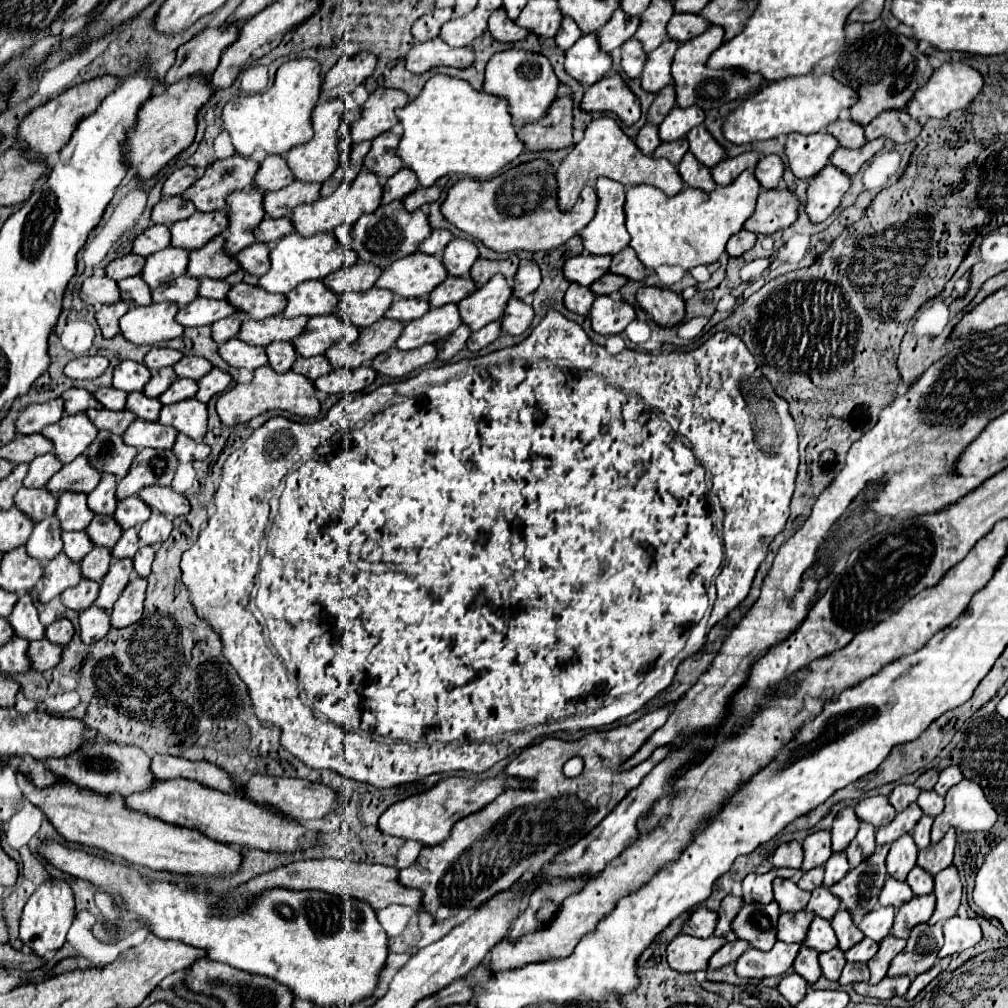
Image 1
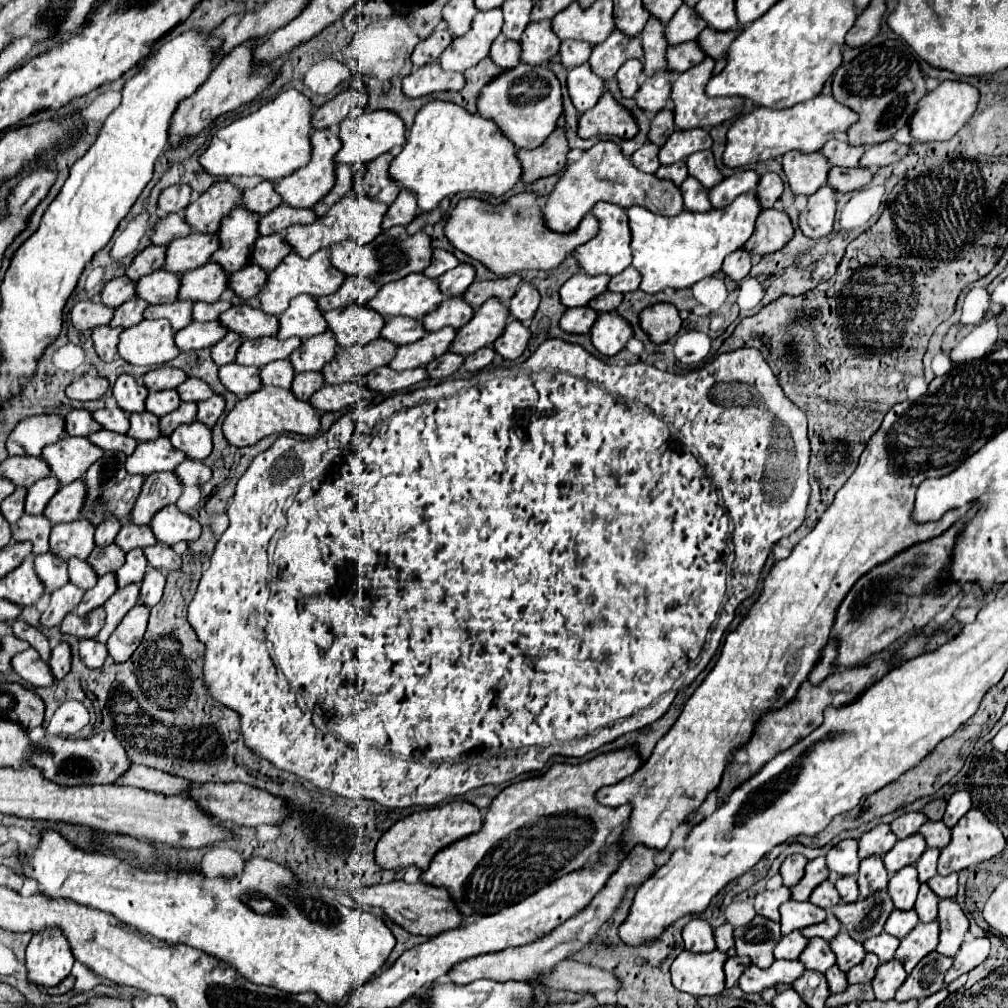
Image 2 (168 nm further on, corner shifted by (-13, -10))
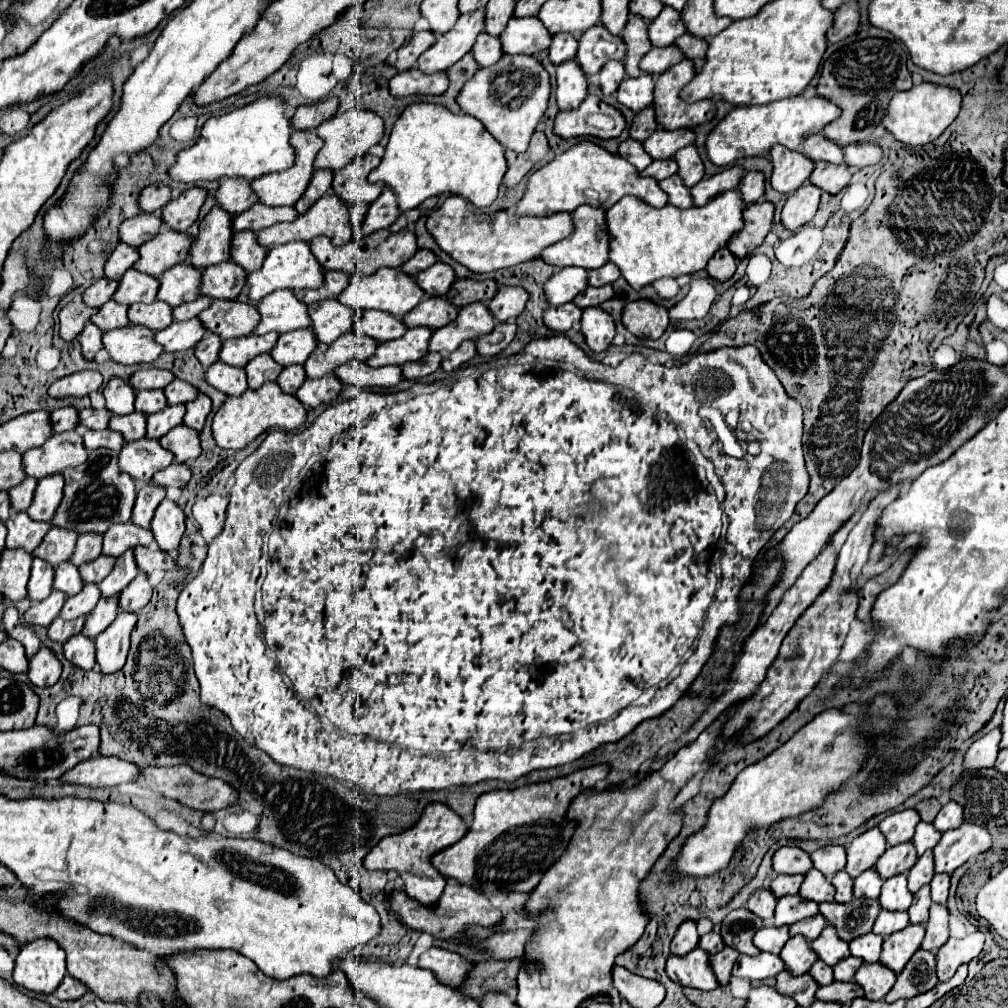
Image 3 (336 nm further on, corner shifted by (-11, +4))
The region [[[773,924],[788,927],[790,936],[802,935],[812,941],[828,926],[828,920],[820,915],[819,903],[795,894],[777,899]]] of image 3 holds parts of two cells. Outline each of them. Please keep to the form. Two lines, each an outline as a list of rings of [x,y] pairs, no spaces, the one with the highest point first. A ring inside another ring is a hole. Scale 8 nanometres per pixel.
[[[799,894],[780,896],[777,899],[773,924],[777,927],[788,927],[818,913],[819,903],[813,900],[806,900]]]
[[[820,913],[810,919],[803,919],[799,923],[788,926],[790,936],[802,935],[806,940],[816,940],[821,932],[828,926],[828,920],[824,919]]]

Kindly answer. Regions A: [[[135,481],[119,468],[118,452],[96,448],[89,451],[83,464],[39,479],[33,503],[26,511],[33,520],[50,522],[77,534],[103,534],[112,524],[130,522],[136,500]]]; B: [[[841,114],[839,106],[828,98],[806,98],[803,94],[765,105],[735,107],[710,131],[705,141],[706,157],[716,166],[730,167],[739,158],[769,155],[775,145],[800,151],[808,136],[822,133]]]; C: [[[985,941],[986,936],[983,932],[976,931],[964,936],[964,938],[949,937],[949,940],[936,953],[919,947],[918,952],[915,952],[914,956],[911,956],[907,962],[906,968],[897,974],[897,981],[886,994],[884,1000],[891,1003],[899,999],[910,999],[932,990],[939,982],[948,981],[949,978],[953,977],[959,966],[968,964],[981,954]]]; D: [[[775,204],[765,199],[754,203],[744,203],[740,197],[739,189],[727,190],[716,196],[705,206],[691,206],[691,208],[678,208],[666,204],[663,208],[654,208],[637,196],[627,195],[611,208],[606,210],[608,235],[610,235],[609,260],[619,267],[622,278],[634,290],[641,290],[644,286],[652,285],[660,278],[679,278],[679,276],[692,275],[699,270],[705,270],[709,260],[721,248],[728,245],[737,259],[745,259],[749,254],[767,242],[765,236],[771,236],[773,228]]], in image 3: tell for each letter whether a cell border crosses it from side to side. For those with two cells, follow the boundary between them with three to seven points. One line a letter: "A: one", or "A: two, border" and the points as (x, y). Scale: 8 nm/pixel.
A: two, border (62, 473), (64, 482), (62, 499), (50, 521)
B: one
C: two, border (936, 953), (935, 974), (939, 981)
D: two, border (749, 204), (742, 211), (743, 226), (727, 242), (728, 244)

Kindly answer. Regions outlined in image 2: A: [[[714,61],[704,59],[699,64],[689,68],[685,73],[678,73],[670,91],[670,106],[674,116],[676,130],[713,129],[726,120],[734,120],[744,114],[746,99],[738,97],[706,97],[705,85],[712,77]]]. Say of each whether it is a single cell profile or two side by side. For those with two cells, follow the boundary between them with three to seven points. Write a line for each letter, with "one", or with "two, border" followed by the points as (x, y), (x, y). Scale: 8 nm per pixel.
A: one

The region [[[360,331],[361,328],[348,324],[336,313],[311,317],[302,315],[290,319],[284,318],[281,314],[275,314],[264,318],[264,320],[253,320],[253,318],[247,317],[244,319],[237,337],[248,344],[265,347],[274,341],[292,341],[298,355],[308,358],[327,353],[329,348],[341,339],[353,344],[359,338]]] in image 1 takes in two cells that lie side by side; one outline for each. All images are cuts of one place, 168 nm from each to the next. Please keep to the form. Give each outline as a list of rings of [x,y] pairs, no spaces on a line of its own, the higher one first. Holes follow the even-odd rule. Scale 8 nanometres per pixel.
[[[336,313],[311,316],[306,329],[291,341],[298,355],[308,358],[327,353],[341,339],[353,344],[359,338],[360,331],[361,328],[348,324]]]
[[[281,314],[270,315],[264,320],[247,317],[237,337],[248,344],[268,346],[274,341],[291,341],[306,329],[310,317],[284,318]]]

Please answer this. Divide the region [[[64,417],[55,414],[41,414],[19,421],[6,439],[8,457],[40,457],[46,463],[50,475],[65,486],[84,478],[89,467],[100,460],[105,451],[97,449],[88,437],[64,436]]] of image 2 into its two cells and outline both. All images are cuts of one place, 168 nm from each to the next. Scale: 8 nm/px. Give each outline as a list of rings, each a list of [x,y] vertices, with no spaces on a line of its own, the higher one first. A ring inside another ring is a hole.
[[[41,414],[19,421],[6,439],[8,457],[40,457],[42,450],[64,436],[64,417]]]
[[[62,436],[54,444],[45,446],[40,458],[58,485],[65,486],[84,478],[89,467],[104,453],[88,437]]]

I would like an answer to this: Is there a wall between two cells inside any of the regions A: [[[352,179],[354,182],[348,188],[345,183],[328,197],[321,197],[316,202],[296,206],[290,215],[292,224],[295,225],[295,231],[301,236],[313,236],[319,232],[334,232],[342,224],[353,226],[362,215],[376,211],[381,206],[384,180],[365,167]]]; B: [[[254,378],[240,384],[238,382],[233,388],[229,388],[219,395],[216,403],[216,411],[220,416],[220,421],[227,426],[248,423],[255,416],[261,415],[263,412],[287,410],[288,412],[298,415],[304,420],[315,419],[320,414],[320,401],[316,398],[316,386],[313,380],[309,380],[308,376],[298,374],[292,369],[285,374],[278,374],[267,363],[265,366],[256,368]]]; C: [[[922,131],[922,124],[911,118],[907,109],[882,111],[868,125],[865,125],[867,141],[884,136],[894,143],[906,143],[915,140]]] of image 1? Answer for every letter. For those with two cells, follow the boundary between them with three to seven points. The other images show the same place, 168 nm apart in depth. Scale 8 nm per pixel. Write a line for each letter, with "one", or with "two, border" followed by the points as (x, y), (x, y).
A: one
B: one
C: one

